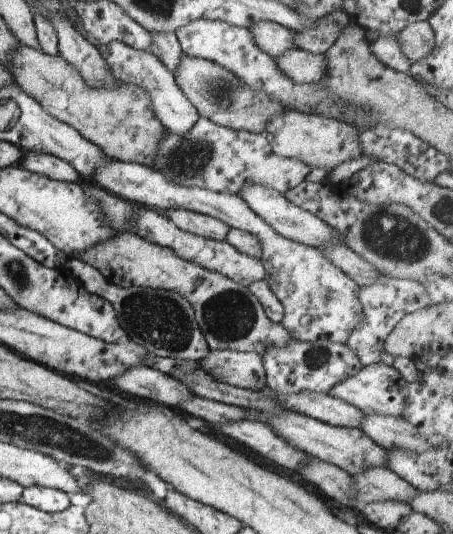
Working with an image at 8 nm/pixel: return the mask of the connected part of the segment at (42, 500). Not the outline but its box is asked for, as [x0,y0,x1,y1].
[21,485,70,514]

